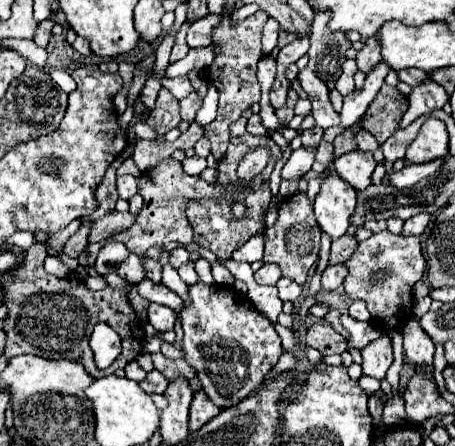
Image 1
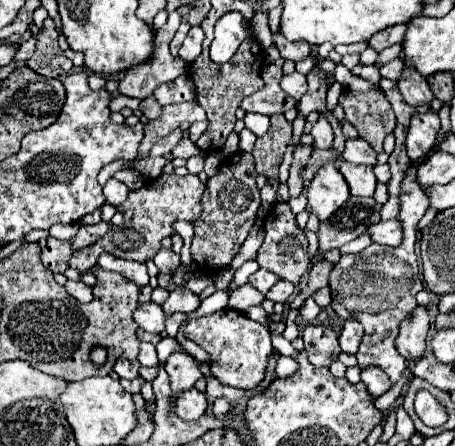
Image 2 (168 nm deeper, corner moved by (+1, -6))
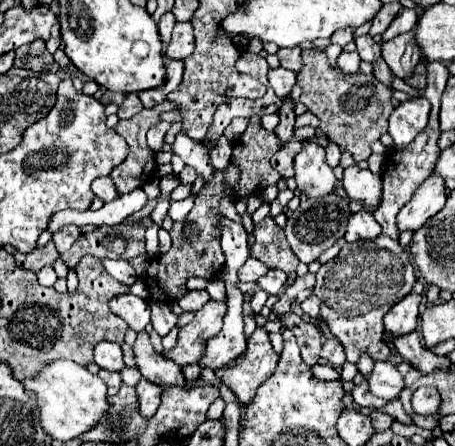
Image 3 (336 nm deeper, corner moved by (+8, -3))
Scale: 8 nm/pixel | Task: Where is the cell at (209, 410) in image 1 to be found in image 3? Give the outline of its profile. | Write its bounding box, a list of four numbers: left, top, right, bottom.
[132,331,186,389]

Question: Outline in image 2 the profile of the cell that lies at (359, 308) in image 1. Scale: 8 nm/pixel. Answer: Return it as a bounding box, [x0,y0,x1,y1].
[339,320,363,354]

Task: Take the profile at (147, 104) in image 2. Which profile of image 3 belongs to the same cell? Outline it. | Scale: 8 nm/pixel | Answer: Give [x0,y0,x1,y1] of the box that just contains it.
[118,93,144,119]

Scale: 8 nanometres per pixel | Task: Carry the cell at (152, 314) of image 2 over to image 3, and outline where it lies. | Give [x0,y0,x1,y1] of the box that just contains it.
[110,293,150,331]

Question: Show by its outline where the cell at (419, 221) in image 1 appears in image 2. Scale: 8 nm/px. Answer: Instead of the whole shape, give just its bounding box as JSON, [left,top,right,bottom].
[367,220,403,246]

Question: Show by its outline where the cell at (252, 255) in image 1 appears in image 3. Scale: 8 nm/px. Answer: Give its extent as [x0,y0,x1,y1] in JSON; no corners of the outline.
[176,291,210,311]

